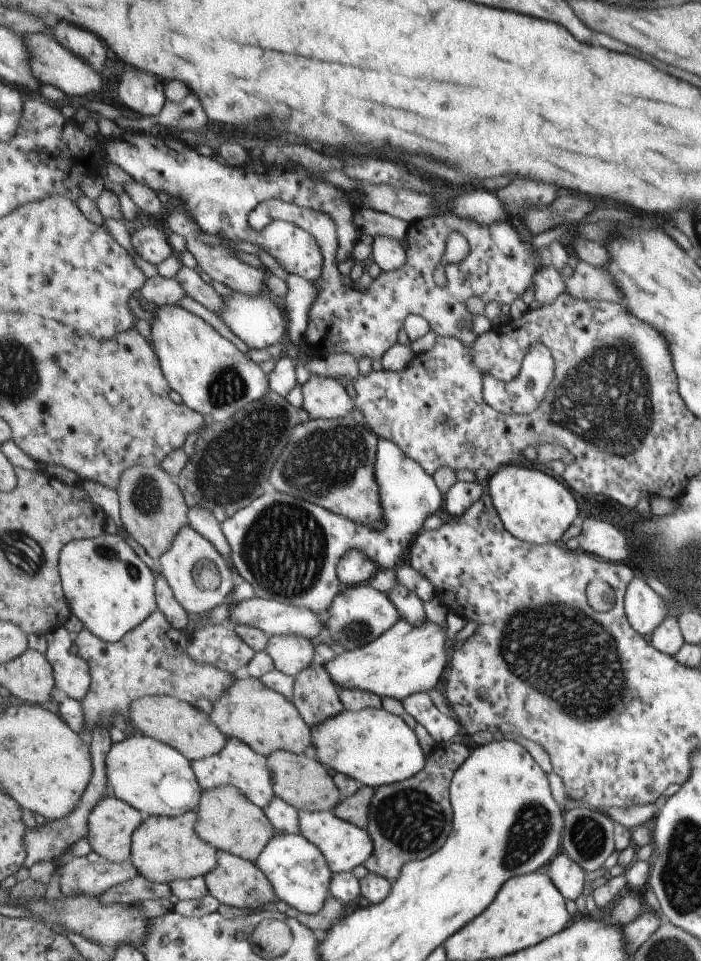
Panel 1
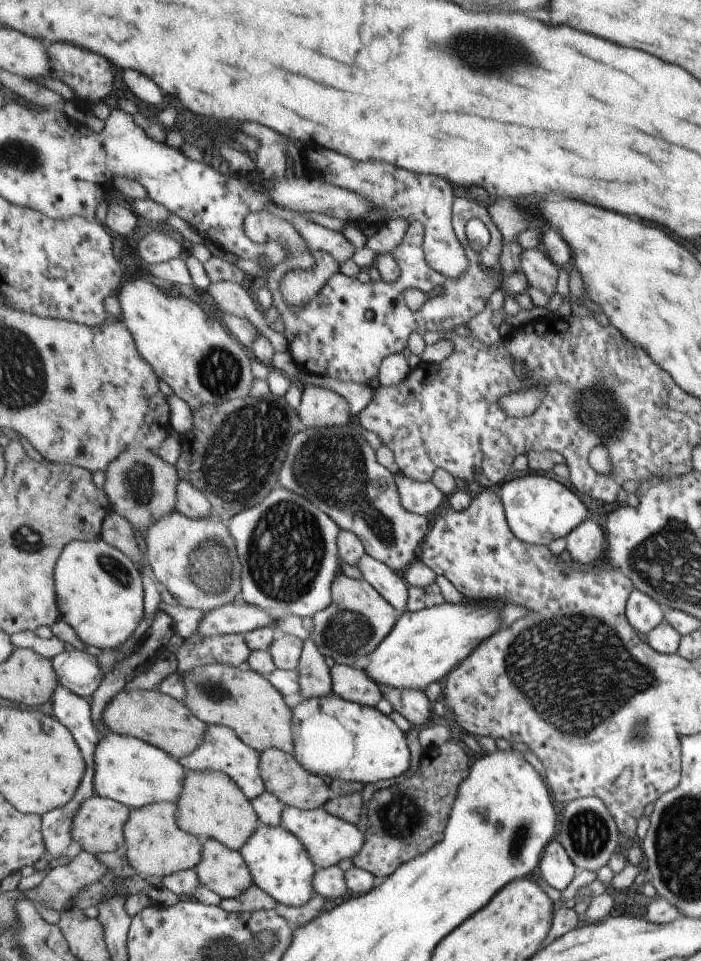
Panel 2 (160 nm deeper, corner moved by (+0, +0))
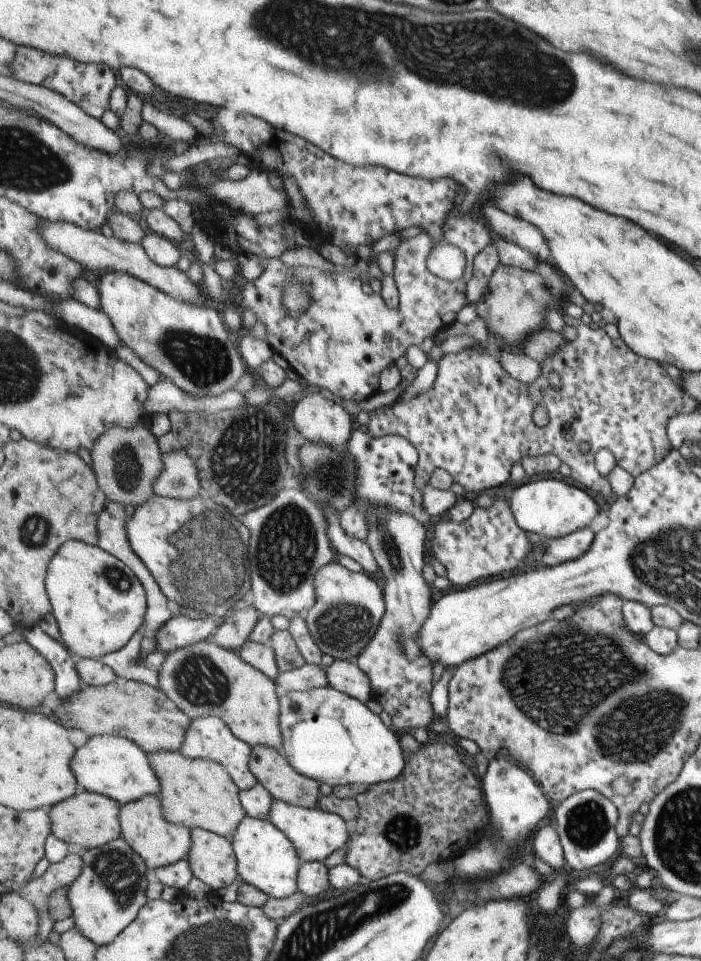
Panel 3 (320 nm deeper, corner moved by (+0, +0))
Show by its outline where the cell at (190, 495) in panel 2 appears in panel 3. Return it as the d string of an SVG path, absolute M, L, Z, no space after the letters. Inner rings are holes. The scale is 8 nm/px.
M185 449L163 452L164 471L152 484L157 495L191 500L203 494L195 459Z

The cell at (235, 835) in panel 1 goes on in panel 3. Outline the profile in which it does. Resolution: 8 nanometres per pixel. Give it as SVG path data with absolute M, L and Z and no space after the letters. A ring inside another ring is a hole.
M179 751L148 753L160 779L164 817L175 824L204 828L230 838L248 812L240 799L240 788L224 764L211 759L192 759Z

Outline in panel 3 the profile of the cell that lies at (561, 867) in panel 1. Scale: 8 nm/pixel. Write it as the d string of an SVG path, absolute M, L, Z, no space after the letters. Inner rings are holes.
M546 825L537 829L537 834L531 840L535 852L541 855L557 873L567 869L566 856L558 829Z

